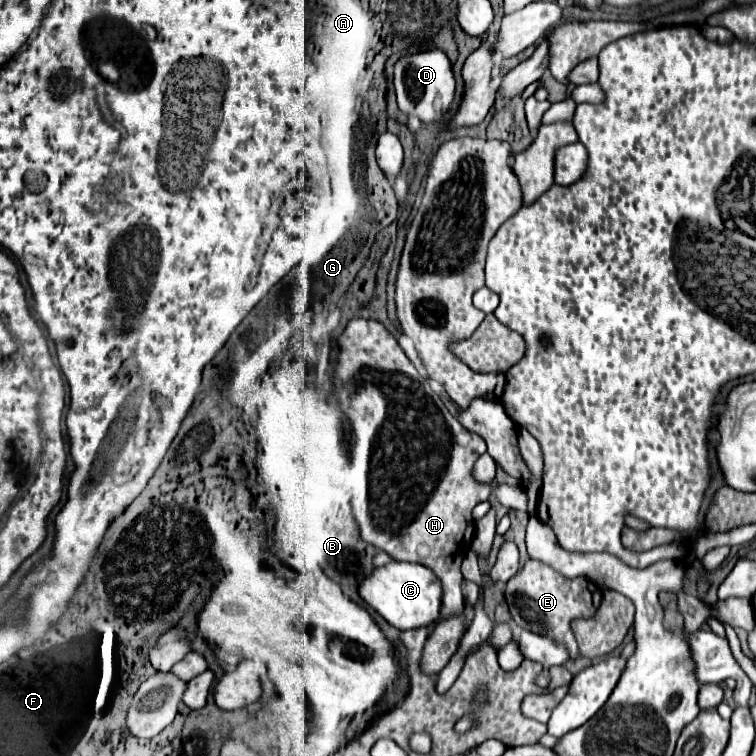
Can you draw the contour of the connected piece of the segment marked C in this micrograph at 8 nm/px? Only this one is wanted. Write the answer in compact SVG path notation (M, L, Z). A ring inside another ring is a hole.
M392 561L384 567L374 569L372 575L360 583L358 591L370 607L374 607L390 625L396 625L402 631L436 623L440 617L444 595L442 581L436 577L436 573L432 573L432 569L420 563L406 561Z

